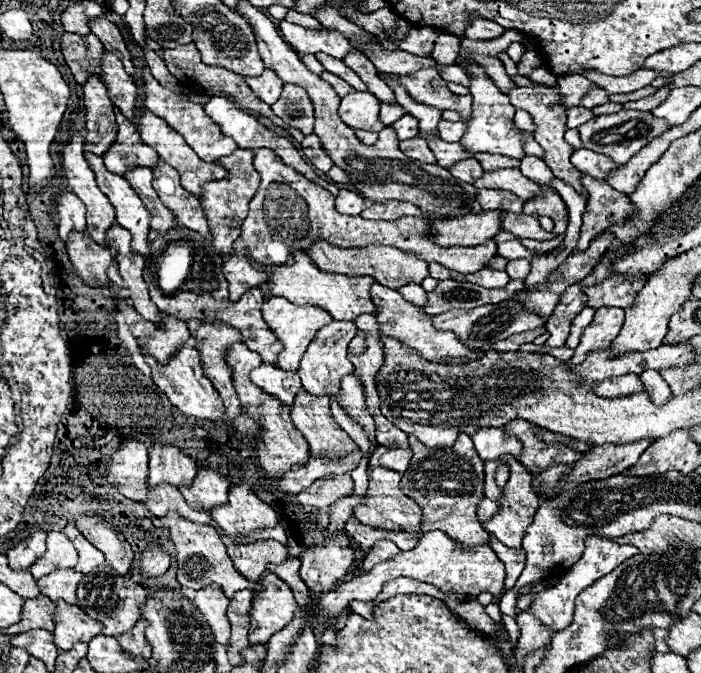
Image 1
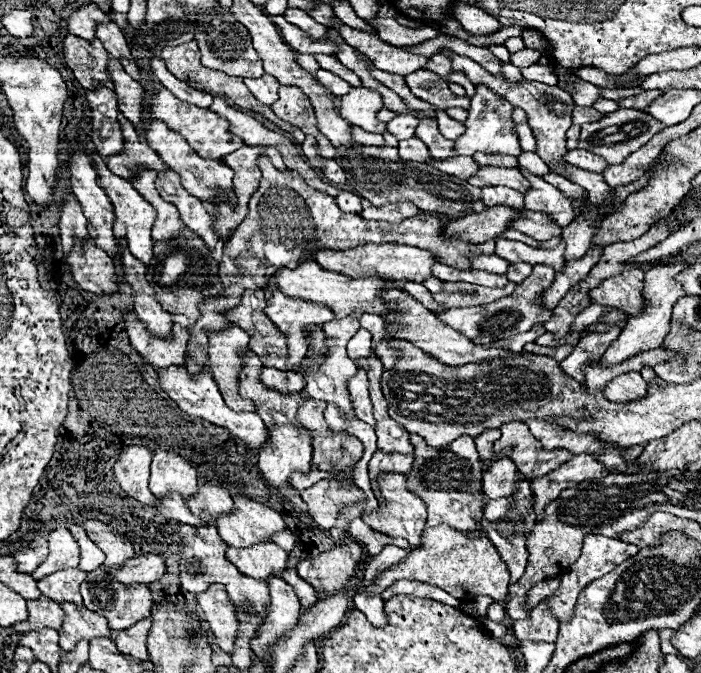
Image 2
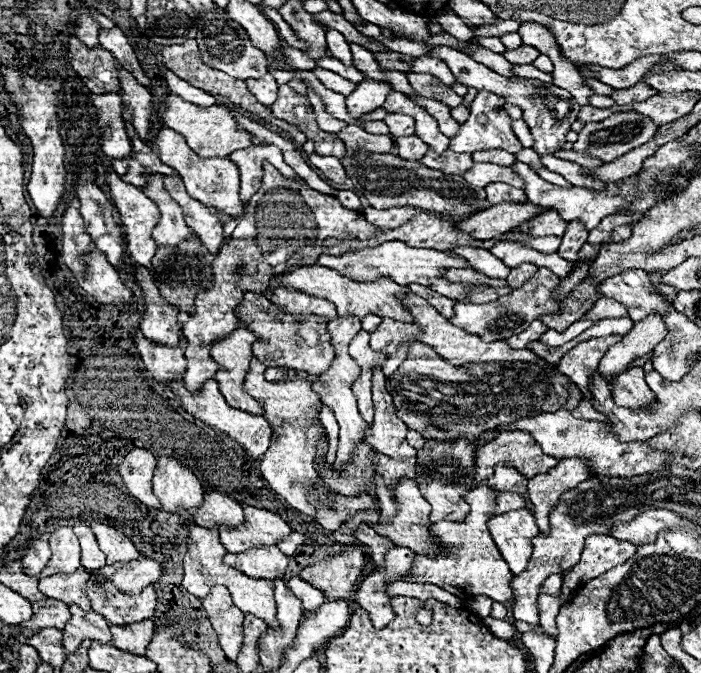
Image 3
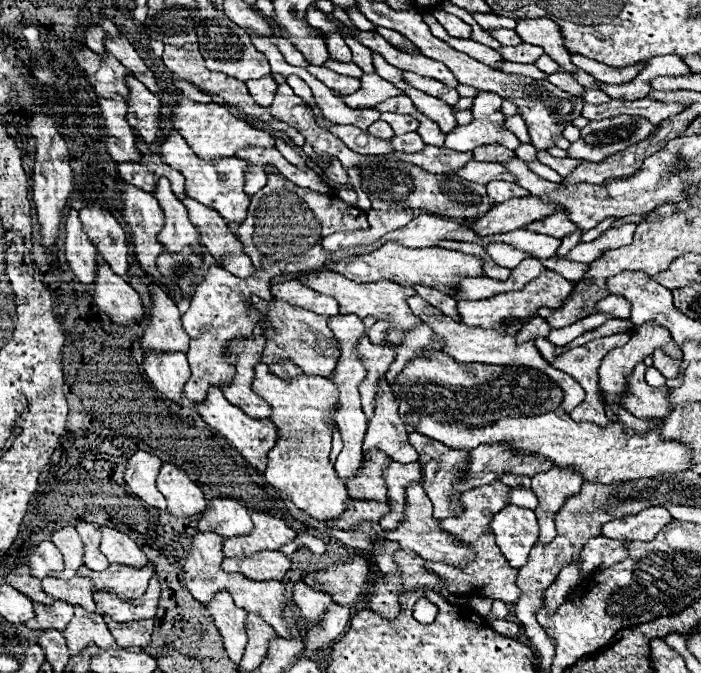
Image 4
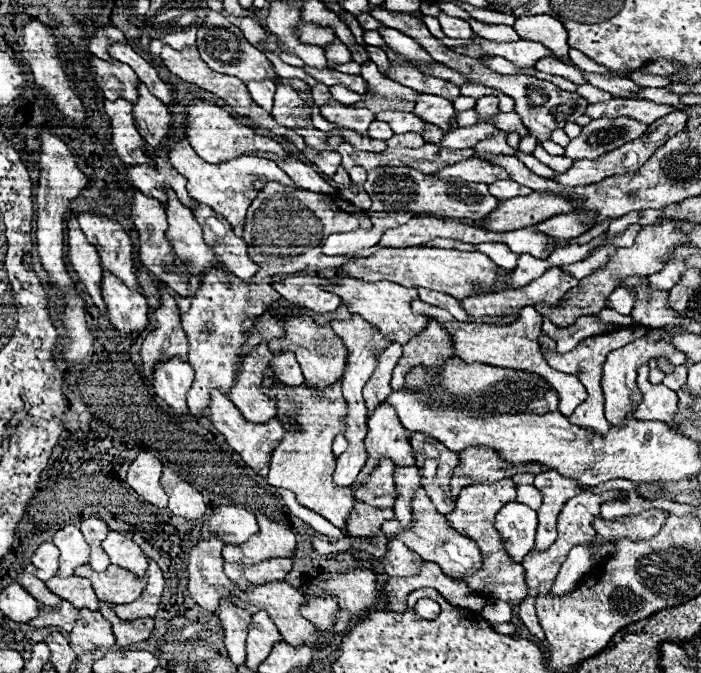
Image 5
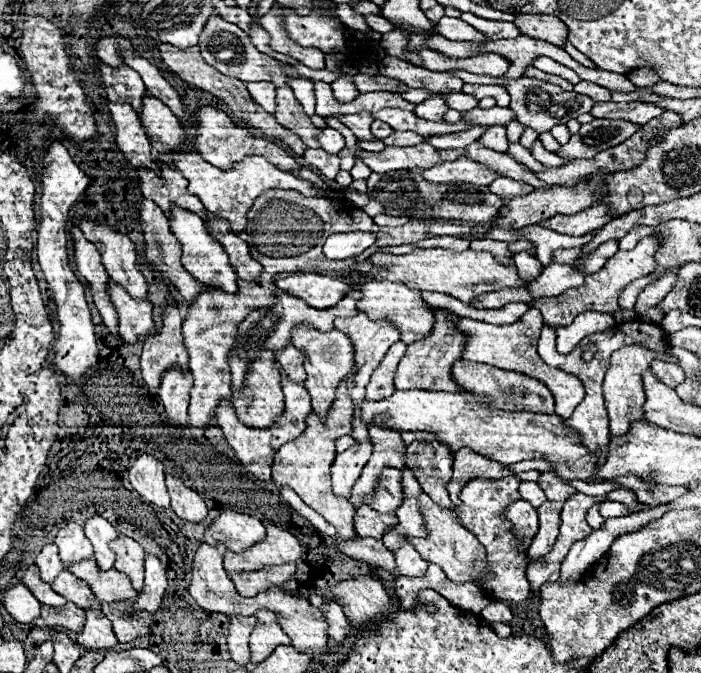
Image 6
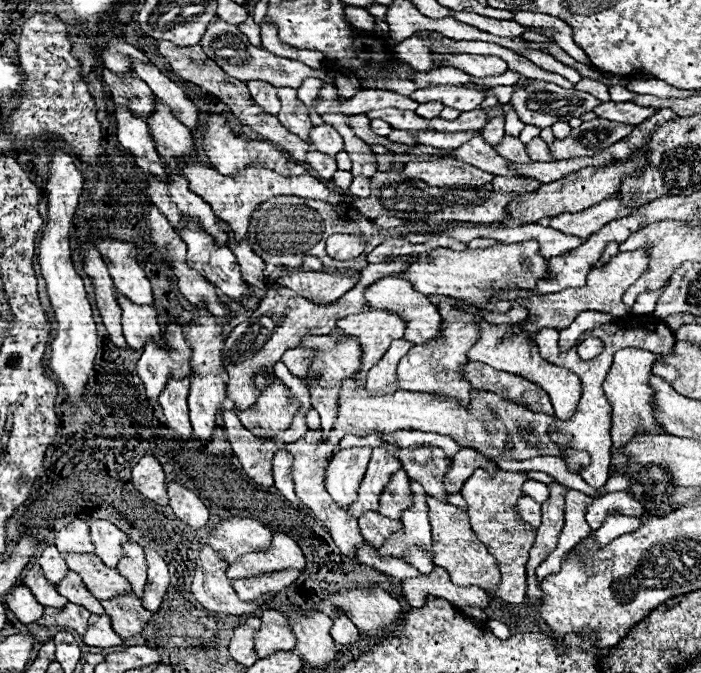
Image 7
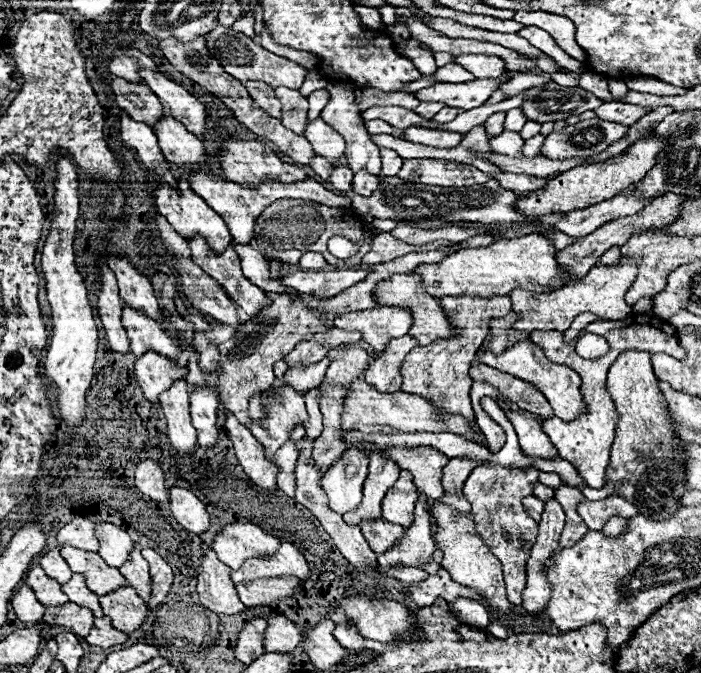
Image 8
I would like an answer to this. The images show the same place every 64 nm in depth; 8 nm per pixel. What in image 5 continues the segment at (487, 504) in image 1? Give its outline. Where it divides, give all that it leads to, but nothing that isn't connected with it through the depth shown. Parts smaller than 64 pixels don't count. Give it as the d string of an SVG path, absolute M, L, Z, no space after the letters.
M520 484L520 486L516 486L516 492L518 492L516 502L524 502L524 504L532 506L534 510L542 504L542 494L532 484Z

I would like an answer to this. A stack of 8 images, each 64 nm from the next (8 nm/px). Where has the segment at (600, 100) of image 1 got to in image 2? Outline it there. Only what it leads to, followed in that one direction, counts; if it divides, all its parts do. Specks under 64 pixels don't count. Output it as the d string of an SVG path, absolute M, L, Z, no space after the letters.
M576 78L574 82L572 82L572 98L574 98L574 102L578 104L578 106L592 106L598 98L600 98L600 90L598 90L598 86L594 86L594 84L590 84L590 82L584 82L584 80L580 80L580 78Z

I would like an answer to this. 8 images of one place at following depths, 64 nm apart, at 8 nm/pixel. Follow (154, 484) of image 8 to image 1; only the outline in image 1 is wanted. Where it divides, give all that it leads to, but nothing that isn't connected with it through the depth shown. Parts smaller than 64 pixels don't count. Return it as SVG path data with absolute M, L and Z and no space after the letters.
M126 442L106 466L108 482L130 500L144 502L148 498L148 448L142 442Z

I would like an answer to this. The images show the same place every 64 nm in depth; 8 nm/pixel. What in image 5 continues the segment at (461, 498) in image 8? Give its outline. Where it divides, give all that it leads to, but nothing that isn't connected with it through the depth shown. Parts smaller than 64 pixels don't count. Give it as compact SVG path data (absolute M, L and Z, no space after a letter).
M464 448L464 452L460 452L460 464L456 466L454 476L450 480L450 492L456 498L460 494L460 488L468 484L502 480L504 476L514 476L518 472L536 474L544 470L548 470L548 466L538 462L508 464L490 448Z

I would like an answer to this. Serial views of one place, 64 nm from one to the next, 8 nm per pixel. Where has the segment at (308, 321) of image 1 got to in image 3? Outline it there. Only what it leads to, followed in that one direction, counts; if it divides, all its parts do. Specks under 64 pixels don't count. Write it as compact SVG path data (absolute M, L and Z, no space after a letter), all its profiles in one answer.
M278 286L274 288L270 300L282 308L286 308L290 314L302 314L302 316L308 316L308 314L316 314L316 316L322 316L322 318L336 318L338 312L336 312L336 306L328 300L320 300L316 296L308 296L304 292L296 292L296 290L290 290L290 288L284 288L284 286Z

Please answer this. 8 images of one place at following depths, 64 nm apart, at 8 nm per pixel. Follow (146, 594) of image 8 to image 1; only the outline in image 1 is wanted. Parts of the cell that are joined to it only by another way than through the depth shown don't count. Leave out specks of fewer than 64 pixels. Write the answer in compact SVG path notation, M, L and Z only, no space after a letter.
M82 516L76 520L76 528L106 554L108 566L112 566L118 574L128 574L128 568L134 560L134 552L126 538L118 534L110 524L98 520L96 516Z

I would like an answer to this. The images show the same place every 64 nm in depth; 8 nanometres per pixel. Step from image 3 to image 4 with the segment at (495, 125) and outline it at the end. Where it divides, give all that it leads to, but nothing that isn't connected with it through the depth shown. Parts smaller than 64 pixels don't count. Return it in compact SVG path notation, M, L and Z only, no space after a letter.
M480 92L471 107L473 121L466 126L454 128L444 146L458 152L470 152L476 146L484 144L502 144L510 150L520 146L520 140L504 128L504 114L500 112L502 98L492 92Z

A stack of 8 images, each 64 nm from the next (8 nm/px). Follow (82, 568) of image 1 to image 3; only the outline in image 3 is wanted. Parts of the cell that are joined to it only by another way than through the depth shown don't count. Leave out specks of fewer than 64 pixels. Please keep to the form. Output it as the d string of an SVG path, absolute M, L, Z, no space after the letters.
M76 524L74 532L76 532L76 536L80 540L80 546L82 546L82 566L90 572L104 568L106 566L106 556L100 552L96 536L92 534L92 528L86 526L86 524Z

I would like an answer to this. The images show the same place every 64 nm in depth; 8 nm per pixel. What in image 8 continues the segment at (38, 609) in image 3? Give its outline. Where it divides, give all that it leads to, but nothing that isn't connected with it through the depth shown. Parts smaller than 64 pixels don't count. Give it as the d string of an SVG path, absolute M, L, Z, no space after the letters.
M62 604L62 606L46 607L46 612L42 616L42 622L56 624L56 626L68 626L72 628L74 634L78 636L88 636L92 628L92 612L88 608L80 608L76 604Z

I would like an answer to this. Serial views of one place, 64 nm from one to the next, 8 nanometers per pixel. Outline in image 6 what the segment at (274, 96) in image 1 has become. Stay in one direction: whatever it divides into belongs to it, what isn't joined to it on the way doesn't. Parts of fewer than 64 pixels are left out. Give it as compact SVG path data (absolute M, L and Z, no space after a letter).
M248 82L246 86L256 104L260 104L270 114L276 112L276 86L272 82Z

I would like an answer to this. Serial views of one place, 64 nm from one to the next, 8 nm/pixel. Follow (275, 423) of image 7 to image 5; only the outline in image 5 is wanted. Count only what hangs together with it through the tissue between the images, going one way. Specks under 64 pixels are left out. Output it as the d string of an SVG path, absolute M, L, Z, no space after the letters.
M268 344L256 346L244 358L238 382L228 394L236 408L240 408L240 414L254 424L264 424L276 416L276 400L262 392L262 380L266 376L264 372L270 370L270 360Z

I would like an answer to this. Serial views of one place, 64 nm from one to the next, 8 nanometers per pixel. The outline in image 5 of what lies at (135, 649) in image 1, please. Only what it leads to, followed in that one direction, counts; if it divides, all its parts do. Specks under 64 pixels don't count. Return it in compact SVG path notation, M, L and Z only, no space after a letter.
M104 602L100 604L100 612L112 624L112 632L116 636L118 646L144 642L144 640L148 640L152 628L154 628L154 620L148 620L148 618L144 618L144 620L120 620L118 616L114 616L112 606L104 604Z

